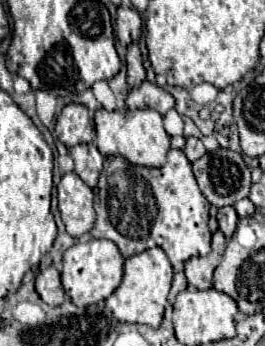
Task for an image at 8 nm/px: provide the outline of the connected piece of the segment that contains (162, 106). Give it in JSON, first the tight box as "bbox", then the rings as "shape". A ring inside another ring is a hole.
{"bbox":[127,81,175,115],"shape":[[[143,81],[141,87],[131,89],[127,97],[127,107],[129,109],[155,109],[161,115],[165,115],[169,109],[175,107],[175,99],[161,87],[149,81]]]}

